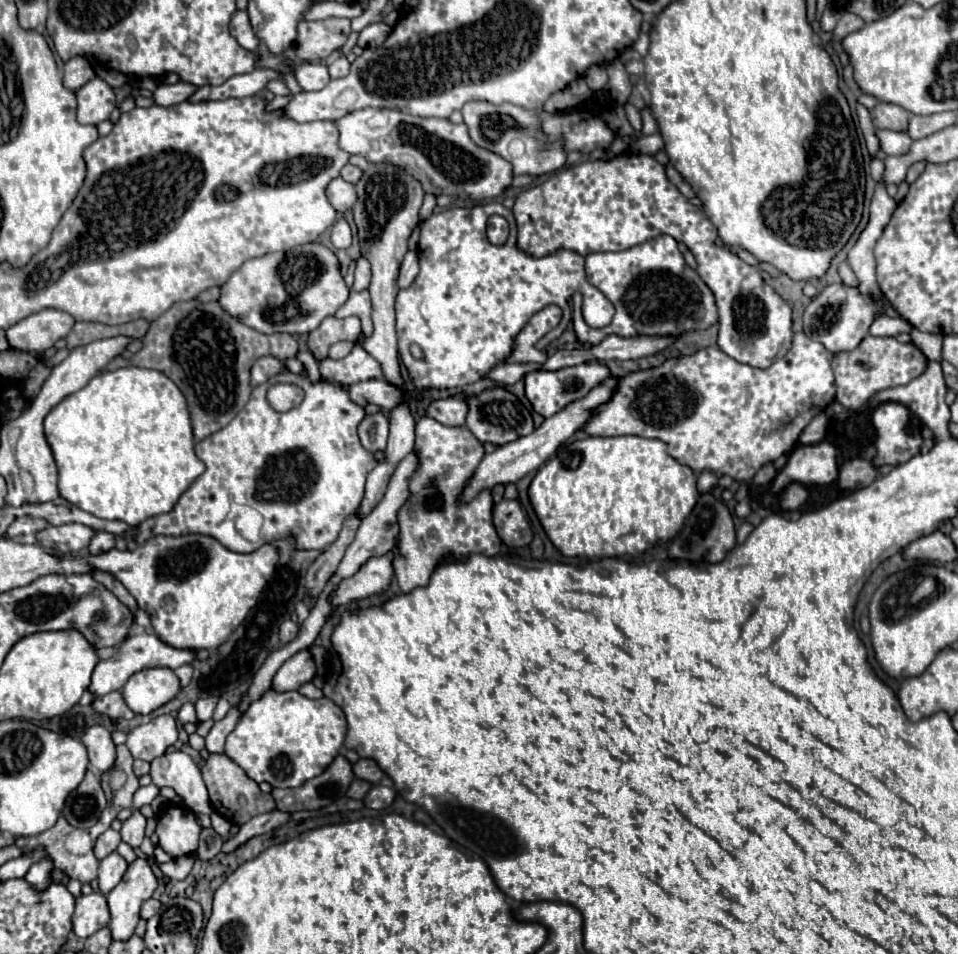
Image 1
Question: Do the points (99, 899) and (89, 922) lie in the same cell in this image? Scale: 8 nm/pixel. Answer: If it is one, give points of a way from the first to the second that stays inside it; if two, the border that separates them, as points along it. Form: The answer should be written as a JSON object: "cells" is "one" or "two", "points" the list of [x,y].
{"cells":"one","points":[[93,911]]}

